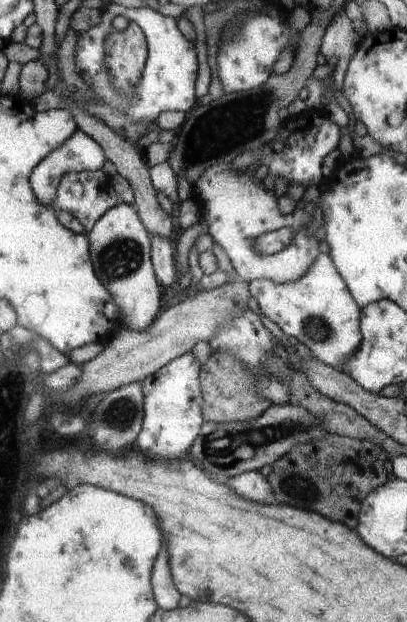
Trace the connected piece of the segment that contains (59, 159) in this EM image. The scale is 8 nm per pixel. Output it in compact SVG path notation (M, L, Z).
M77 129L61 147L57 147L55 151L51 151L51 153L35 167L29 176L30 186L32 187L33 193L37 196L39 203L49 205L49 203L53 203L53 200L57 197L57 187L59 187L62 174L71 173L71 171L82 172L88 170L89 172L93 172L102 170L106 161L105 153L103 153L103 149L99 147L99 143L86 133L83 133L81 129Z

